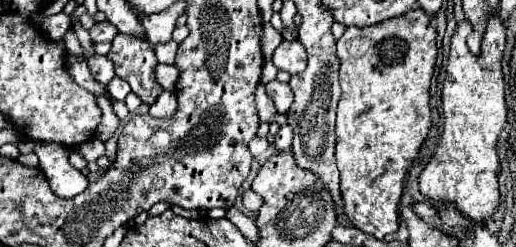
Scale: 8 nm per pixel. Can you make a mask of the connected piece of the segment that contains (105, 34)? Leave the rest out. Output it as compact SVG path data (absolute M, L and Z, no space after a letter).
M95 22L93 28L89 30L91 40L93 40L95 44L99 44L99 42L111 42L111 40L117 36L117 32L119 32L119 30L117 30L113 24L109 24L109 22Z

